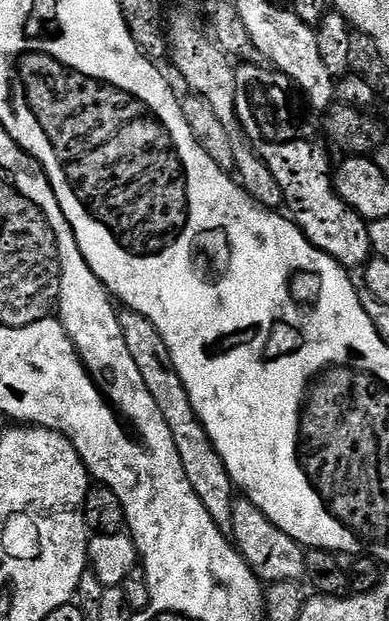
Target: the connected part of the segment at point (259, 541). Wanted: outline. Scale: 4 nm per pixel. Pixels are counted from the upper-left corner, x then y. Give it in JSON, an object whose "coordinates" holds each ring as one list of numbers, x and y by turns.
{"coordinates":[[245,497,234,500,232,525,229,529,232,542,256,578,269,585,276,581,298,581,306,574,306,551,284,529,273,523,261,509]]}

